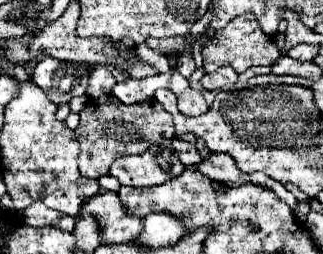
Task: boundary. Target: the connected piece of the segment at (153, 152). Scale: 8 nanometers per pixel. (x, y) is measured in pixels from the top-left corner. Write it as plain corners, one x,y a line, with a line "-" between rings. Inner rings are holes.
163,139
159,143
153,143
145,153
141,155
123,155
119,157
113,165
111,165
111,175
127,187
153,187
153,185
161,185
177,175
181,175
185,171
185,165
181,165
177,153
171,149
171,141

